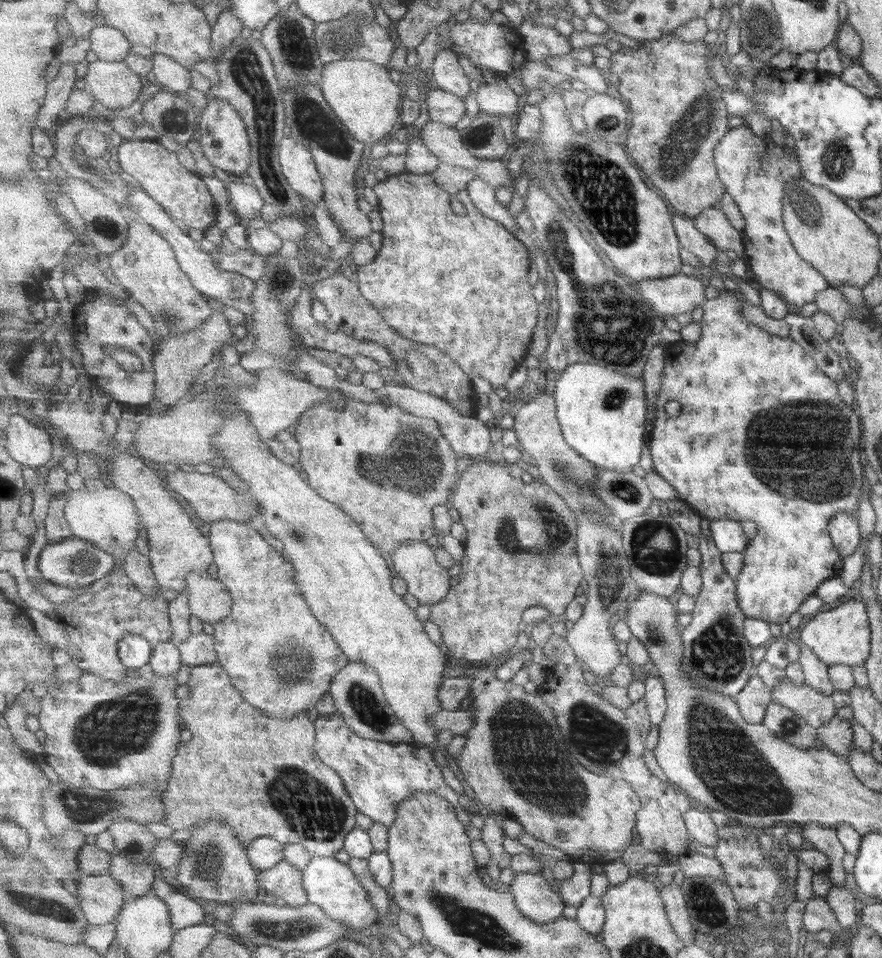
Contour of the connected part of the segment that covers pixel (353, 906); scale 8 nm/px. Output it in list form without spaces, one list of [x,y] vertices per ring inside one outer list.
[[[315,856],[303,872],[308,899],[325,910],[331,918],[364,932],[368,926],[376,924],[379,920],[380,912],[371,900],[368,890],[361,884],[348,864],[339,862],[334,857]]]

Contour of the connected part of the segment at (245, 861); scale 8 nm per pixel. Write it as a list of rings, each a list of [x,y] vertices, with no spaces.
[[[211,820],[211,824],[201,824],[197,830],[193,830],[193,836],[183,841],[183,844],[184,857],[170,875],[181,889],[209,902],[228,905],[257,900],[259,872],[232,826],[220,820]]]

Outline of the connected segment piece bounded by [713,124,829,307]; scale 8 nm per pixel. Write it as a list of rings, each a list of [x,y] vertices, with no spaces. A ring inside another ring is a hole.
[[[741,124],[724,134],[713,150],[713,158],[720,181],[745,222],[740,237],[744,262],[752,278],[762,289],[771,290],[790,305],[801,307],[813,302],[815,293],[825,290],[829,284],[795,252],[782,223],[784,183],[801,177],[791,151],[779,148],[769,136],[754,135],[745,124]]]

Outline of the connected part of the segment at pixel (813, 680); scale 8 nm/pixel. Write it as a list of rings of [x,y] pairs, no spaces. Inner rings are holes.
[[[800,641],[796,642],[799,648],[798,663],[800,664],[804,683],[815,689],[819,694],[829,697],[834,688],[831,686],[827,676],[828,665],[823,664],[808,646]]]

